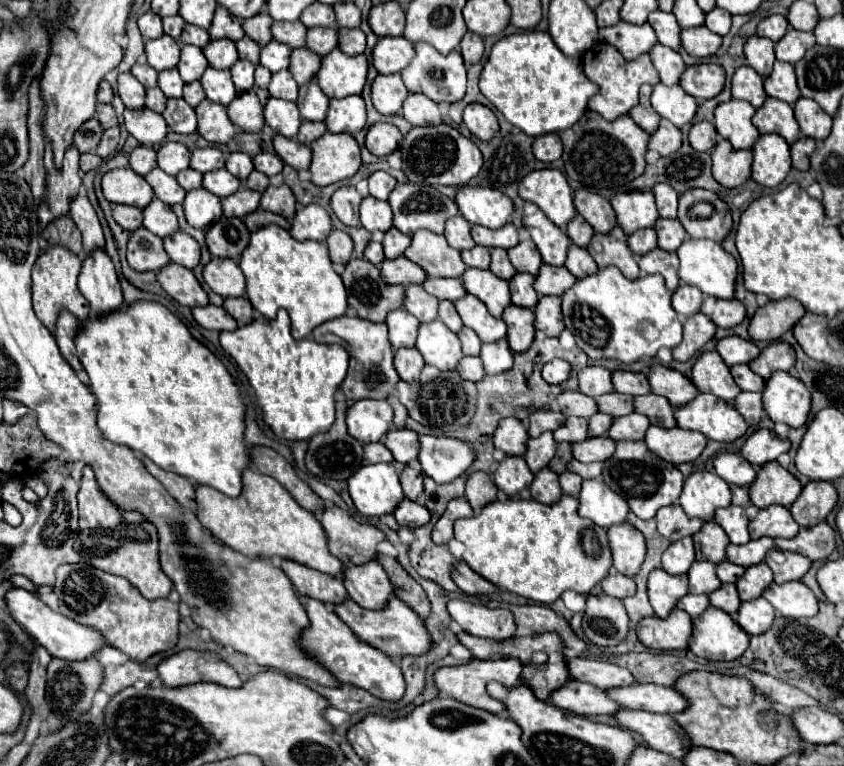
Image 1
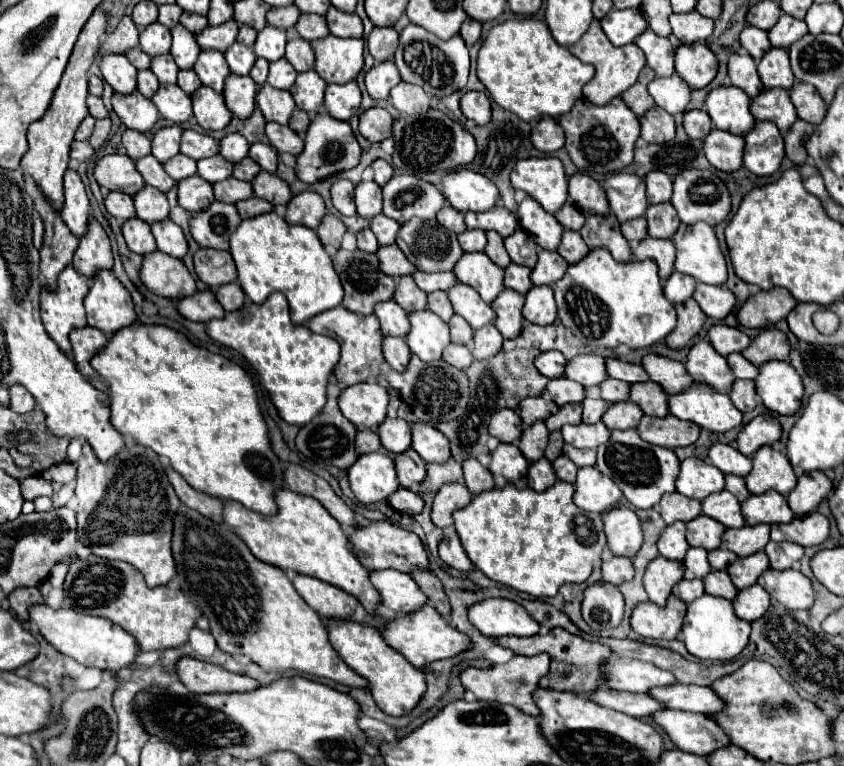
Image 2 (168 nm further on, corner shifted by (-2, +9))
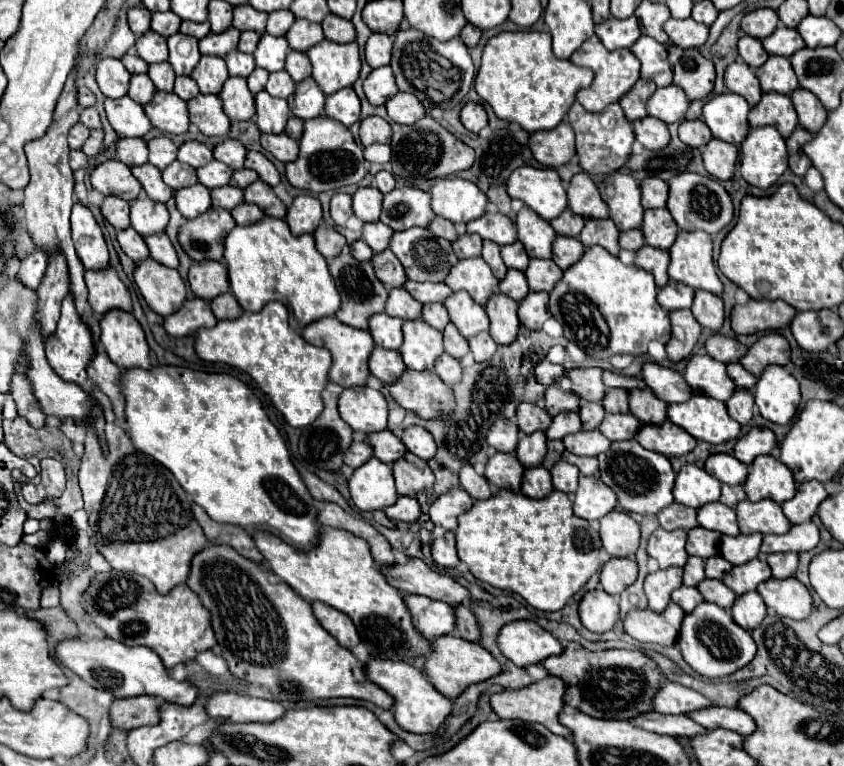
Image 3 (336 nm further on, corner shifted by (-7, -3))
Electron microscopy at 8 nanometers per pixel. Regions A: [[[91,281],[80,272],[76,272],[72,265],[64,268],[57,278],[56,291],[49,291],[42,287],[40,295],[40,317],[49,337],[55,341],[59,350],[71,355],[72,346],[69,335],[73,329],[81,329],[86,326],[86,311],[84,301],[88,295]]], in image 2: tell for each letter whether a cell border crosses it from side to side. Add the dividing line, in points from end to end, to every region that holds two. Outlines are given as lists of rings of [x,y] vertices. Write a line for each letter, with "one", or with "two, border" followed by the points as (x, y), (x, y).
A: one

